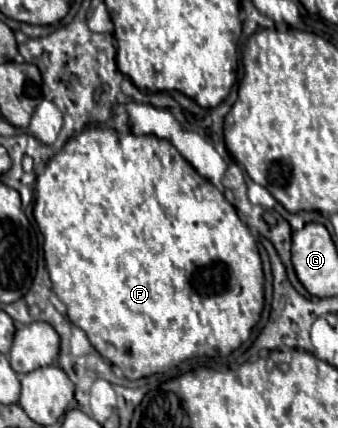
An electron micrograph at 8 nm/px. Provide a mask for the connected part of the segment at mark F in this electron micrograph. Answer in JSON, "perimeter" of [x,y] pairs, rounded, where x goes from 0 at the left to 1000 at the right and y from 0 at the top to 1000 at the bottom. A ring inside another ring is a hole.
{"perimeter":[[[257,299],[240,313],[216,318],[186,341],[186,350],[151,369],[133,397],[109,411],[104,449],[109,463],[98,502],[133,561],[133,617],[157,659],[157,682],[198,715],[198,743],[210,748],[210,757],[240,766],[275,813],[322,850],[358,860],[370,883],[405,888],[447,874],[476,874],[577,832],[678,832],[743,785],[743,771],[766,752],[778,724],[778,626],[760,565],[743,537],[707,514],[701,491],[666,467],[660,449],[595,416],[500,327],[476,327],[464,318],[358,313],[352,332],[352,313],[340,304]]]}

